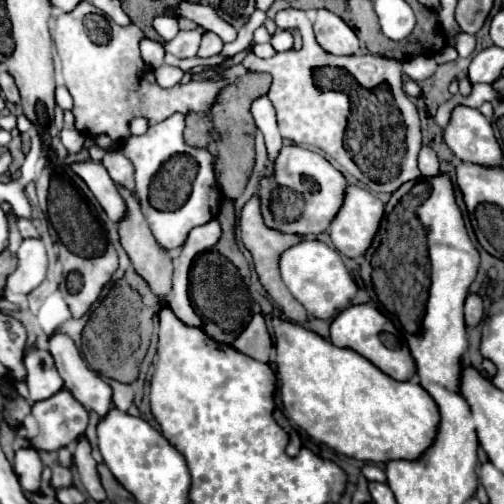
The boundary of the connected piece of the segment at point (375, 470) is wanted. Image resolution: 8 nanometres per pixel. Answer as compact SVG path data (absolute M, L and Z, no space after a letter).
M365 464L361 472L363 472L363 476L365 476L367 480L385 482L385 472L383 472L383 468L381 468L381 466L377 466L377 464Z

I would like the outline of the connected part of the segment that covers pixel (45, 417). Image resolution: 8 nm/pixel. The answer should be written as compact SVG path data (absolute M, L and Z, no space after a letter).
M65 388L47 400L35 402L31 414L39 424L39 436L31 442L37 450L59 450L77 442L89 420L87 410Z

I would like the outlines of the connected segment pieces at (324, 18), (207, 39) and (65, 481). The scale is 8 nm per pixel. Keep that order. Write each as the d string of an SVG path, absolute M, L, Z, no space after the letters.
M317 10L313 28L317 42L325 52L337 56L359 52L357 34L331 10Z
M205 32L203 34L203 42L201 42L201 48L197 52L199 58L209 58L209 56L215 56L219 54L223 48L223 42L219 40L219 36L215 36L213 32Z
M53 464L51 470L53 470L53 478L51 478L53 488L63 488L63 486L71 484L71 470L69 468L65 468L61 464Z

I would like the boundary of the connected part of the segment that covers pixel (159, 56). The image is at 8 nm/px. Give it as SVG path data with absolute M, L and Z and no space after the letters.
M141 38L141 56L143 60L151 66L151 68L159 68L163 66L163 46L159 42L153 42L149 38Z

